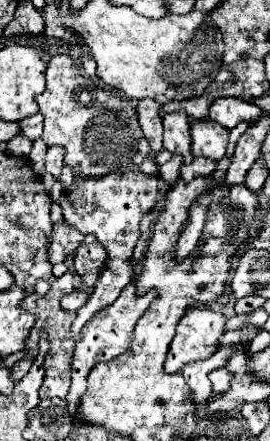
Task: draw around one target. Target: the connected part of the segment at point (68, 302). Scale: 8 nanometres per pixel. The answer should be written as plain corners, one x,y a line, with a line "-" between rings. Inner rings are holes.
75,290
75,292
67,294
67,296
61,300
61,304
63,304
63,308
67,308
67,310
77,310
77,308
83,306
87,300
89,300
89,294

